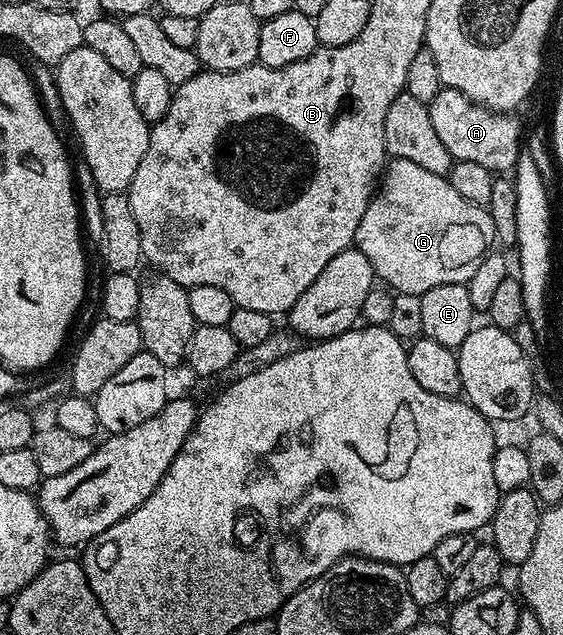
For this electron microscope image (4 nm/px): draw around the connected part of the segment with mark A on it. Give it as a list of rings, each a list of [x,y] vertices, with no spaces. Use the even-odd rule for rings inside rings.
[[[442,87],[439,95],[428,105],[435,134],[439,134],[454,161],[479,162],[479,166],[487,166],[487,170],[494,174],[514,171],[523,149],[523,132],[521,134],[521,124],[516,115],[484,108],[482,104],[468,100],[459,90],[446,87]]]

